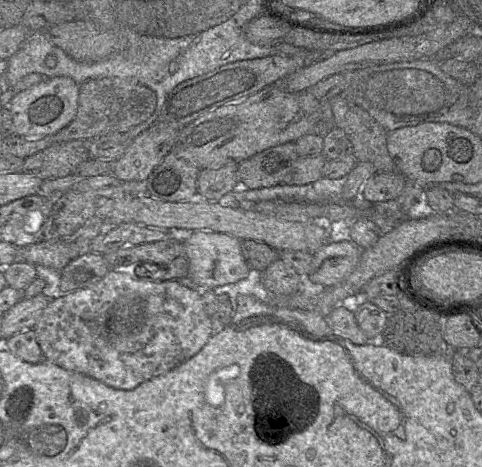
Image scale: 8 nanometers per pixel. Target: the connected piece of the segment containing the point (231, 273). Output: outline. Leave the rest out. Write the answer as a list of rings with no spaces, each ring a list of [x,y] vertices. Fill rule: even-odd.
[[[199,230],[184,237],[184,247],[188,257],[188,276],[203,290],[234,284],[245,279],[250,267],[245,261],[241,241],[231,235],[214,231]]]

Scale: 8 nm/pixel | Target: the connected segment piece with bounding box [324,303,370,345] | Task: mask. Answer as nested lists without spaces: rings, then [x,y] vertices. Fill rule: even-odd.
[[[351,303],[339,304],[324,315],[334,336],[349,340],[357,345],[370,342],[355,320]]]

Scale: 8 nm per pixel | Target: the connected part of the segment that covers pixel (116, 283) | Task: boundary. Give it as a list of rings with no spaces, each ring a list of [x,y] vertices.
[[[140,264],[110,270],[91,287],[51,298],[33,328],[43,360],[91,377],[111,388],[132,390],[196,355],[213,335],[213,323],[203,310],[201,293],[184,287],[178,281],[138,280],[136,268]]]

